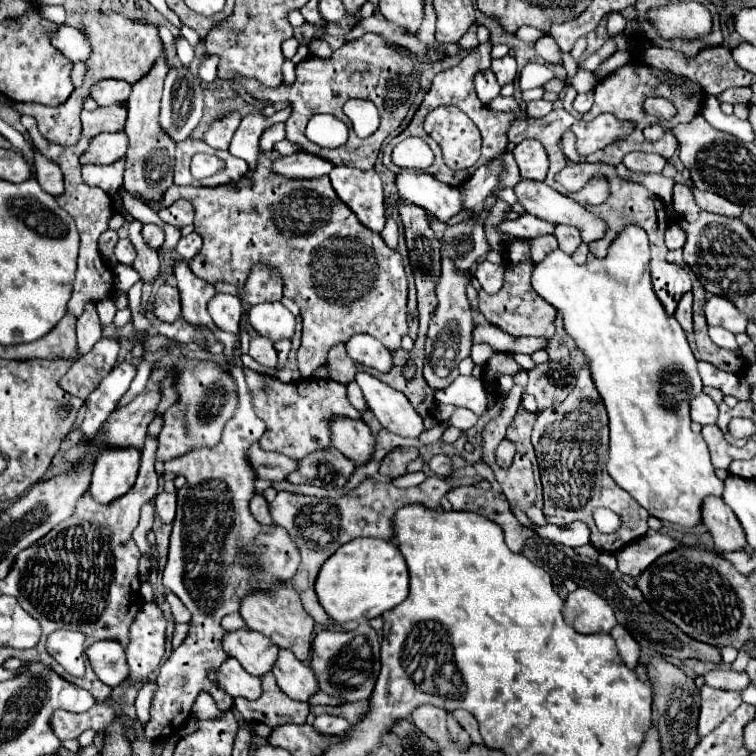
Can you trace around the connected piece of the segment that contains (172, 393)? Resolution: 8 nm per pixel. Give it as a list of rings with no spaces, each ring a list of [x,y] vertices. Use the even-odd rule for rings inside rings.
[[[165,387],[163,389],[163,397],[161,397],[161,403],[159,403],[159,411],[157,415],[163,415],[171,405],[175,405],[179,401],[179,393],[173,389],[173,387]]]

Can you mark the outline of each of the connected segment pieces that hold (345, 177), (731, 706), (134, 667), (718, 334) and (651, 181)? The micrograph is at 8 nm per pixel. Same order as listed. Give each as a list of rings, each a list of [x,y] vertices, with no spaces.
[[[335,167],[329,177],[337,197],[357,215],[359,223],[373,233],[381,233],[385,227],[385,207],[379,175],[353,167]]]
[[[701,687],[701,713],[697,727],[699,737],[709,735],[739,705],[741,705],[741,695],[737,691],[719,691],[711,687]]]
[[[147,603],[135,615],[129,629],[131,641],[127,645],[127,661],[131,667],[129,681],[139,681],[155,671],[165,653],[167,619],[157,603]]]
[[[709,327],[707,333],[709,333],[711,341],[715,345],[719,345],[719,347],[725,347],[725,349],[737,349],[739,347],[737,341],[735,341],[735,335],[725,331],[725,329],[721,329],[721,327]]]
[[[619,165],[619,173],[625,177],[625,179],[633,179],[633,181],[637,181],[637,183],[641,183],[641,185],[645,185],[651,193],[655,193],[661,201],[665,201],[665,203],[671,203],[671,199],[673,199],[673,187],[675,187],[675,181],[673,179],[667,179],[667,177],[663,177],[663,175],[653,175],[653,173],[649,173],[649,175],[643,175],[643,173],[631,173],[631,171],[627,171],[623,165]]]

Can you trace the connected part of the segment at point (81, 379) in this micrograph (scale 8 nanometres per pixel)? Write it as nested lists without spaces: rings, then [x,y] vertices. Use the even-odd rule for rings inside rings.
[[[99,339],[93,349],[77,359],[71,369],[61,377],[59,387],[79,399],[87,399],[89,393],[101,383],[101,379],[115,367],[117,355],[117,339]]]

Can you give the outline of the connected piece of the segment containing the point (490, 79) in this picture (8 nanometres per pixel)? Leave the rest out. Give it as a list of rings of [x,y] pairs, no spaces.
[[[481,71],[475,77],[475,91],[483,103],[489,103],[499,95],[499,83],[491,71]]]

